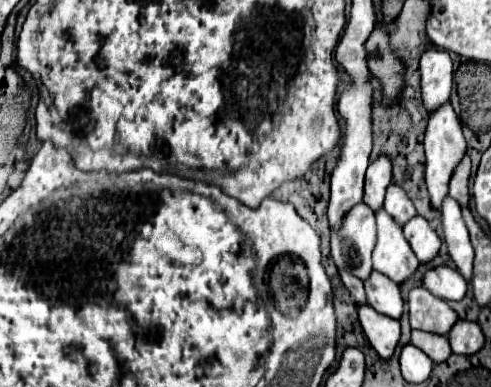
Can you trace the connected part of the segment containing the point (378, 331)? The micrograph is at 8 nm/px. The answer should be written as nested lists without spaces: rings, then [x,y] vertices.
[[[358,307],[358,317],[370,345],[382,359],[388,361],[400,341],[400,323],[396,319],[378,315],[378,311],[374,311],[372,307]]]

